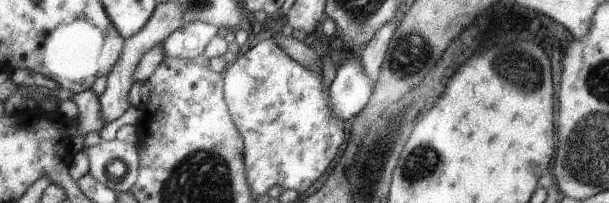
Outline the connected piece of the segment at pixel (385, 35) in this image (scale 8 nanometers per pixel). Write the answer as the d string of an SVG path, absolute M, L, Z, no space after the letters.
M394 16L391 18L364 49L359 52L361 54L360 62L364 74L371 80L372 84L375 84L379 79L385 54L390 49L390 41L394 37L399 21L401 21L401 17Z

